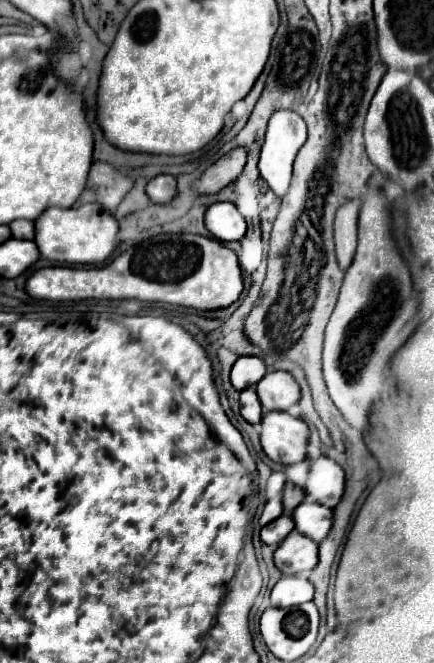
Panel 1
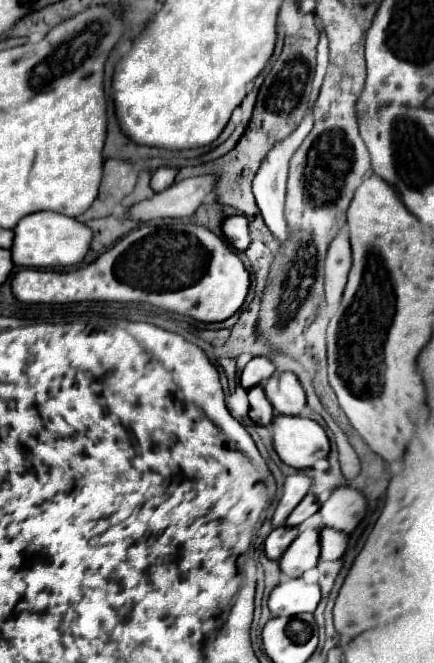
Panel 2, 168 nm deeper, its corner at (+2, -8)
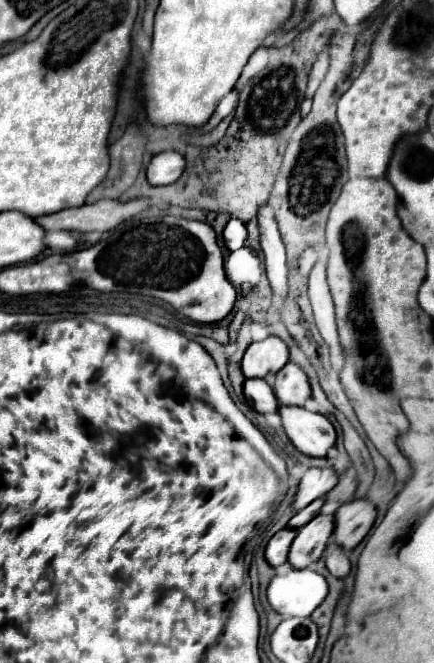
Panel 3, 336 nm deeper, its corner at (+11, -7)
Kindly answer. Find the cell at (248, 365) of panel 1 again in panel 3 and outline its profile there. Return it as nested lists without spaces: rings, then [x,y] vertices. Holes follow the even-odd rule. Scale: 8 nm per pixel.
[[[268,337],[252,343],[242,359],[242,373],[246,379],[266,379],[276,375],[288,363],[288,349],[282,339]]]

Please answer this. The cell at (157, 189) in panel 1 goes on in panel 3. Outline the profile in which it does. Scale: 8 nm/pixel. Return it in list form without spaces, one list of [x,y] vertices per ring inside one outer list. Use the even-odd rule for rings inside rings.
[[[164,151],[152,157],[146,179],[150,185],[170,185],[184,171],[184,157],[176,151]]]

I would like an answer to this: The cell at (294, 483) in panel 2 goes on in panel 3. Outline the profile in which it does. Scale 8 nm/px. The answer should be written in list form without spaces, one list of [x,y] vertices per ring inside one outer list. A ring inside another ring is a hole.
[[[308,469],[298,481],[298,489],[296,489],[296,495],[292,501],[292,509],[300,511],[310,501],[324,497],[336,485],[336,481],[338,481],[338,477],[332,469]]]

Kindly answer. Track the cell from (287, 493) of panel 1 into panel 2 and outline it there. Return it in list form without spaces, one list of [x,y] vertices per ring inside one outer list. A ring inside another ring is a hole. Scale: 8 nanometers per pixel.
[[[309,494],[309,496],[293,510],[293,514],[291,514],[289,520],[287,520],[287,526],[299,526],[299,524],[305,522],[309,516],[313,516],[319,508],[321,508],[321,504],[317,502],[317,498],[315,498],[313,494]]]

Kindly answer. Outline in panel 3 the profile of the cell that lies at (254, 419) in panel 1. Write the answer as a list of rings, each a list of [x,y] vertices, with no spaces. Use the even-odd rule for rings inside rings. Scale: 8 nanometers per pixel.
[[[246,379],[244,381],[244,397],[252,403],[258,413],[276,413],[278,401],[272,393],[272,387],[264,379]]]

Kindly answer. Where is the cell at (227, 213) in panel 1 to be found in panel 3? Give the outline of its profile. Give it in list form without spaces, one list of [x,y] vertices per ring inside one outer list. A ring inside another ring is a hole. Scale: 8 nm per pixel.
[[[230,219],[226,229],[224,229],[224,245],[230,249],[230,251],[236,251],[244,245],[246,241],[246,227],[242,221],[238,219]]]

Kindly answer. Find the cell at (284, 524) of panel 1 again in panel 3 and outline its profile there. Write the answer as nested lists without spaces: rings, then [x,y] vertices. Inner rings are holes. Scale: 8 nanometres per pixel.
[[[282,529],[282,531],[278,531],[278,533],[268,541],[264,555],[266,555],[266,561],[268,561],[272,567],[278,567],[278,565],[286,563],[288,547],[290,547],[294,535],[296,535],[296,531],[292,531],[292,529]]]

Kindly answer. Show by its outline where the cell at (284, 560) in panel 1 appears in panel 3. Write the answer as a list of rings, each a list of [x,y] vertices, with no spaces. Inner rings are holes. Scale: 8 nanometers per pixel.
[[[318,515],[310,523],[300,527],[288,551],[288,563],[294,569],[304,569],[310,567],[314,561],[318,561],[324,547],[328,545],[332,529],[334,529],[332,515]]]

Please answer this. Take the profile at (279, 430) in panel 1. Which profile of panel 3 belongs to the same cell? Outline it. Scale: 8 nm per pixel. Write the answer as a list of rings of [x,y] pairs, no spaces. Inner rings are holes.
[[[280,407],[278,413],[282,417],[286,437],[302,455],[324,457],[334,445],[336,431],[324,415],[306,411],[302,407]]]

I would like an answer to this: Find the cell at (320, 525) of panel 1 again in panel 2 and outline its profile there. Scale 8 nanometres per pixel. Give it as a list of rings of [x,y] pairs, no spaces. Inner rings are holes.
[[[333,528],[321,530],[321,558],[323,560],[339,560],[347,550],[349,538]]]

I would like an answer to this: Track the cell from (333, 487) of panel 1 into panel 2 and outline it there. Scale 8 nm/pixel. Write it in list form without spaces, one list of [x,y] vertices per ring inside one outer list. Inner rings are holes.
[[[343,486],[337,488],[331,494],[331,498],[321,506],[319,516],[323,518],[323,524],[327,528],[335,528],[351,536],[361,524],[365,512],[367,512],[365,496],[351,486]]]

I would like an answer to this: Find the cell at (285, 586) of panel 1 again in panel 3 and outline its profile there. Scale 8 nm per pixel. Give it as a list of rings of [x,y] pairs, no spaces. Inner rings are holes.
[[[290,569],[268,585],[268,603],[286,617],[308,617],[326,597],[326,579],[312,569]]]

